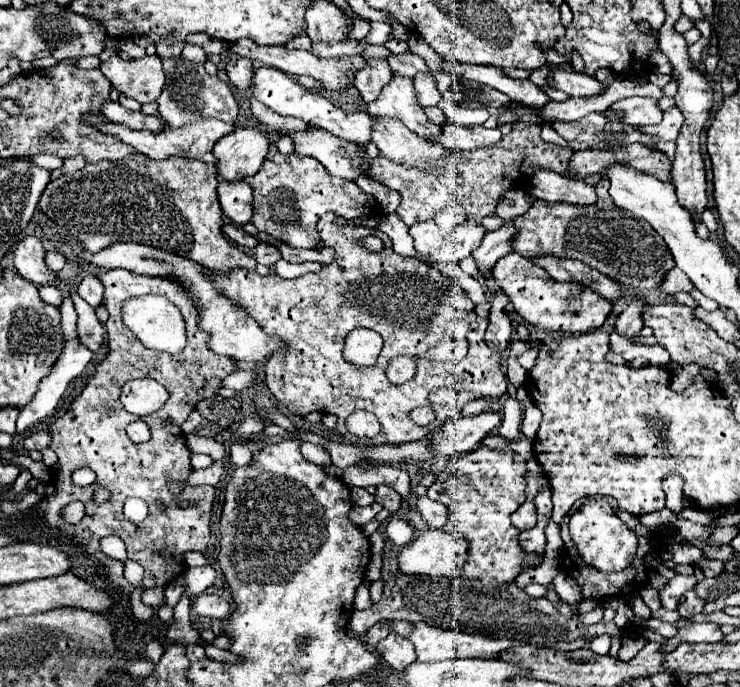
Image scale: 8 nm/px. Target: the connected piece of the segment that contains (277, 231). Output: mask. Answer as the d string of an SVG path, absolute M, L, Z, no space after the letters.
M270 144L268 156L260 170L244 178L254 188L254 220L252 224L294 248L316 248L320 246L320 236L316 232L318 216L322 212L336 212L348 220L366 218L376 212L376 202L372 196L362 192L354 182L344 182L330 176L318 160L300 154L280 154L276 144Z

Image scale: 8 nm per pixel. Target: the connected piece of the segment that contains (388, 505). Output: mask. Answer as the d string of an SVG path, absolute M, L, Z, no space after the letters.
M378 486L376 488L376 502L382 504L386 510L398 510L400 508L400 494L396 490L392 490L390 486Z

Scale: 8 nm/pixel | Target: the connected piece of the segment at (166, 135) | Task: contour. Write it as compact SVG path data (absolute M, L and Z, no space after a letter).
M86 114L82 116L82 122L84 124L90 124L90 126L96 126L100 132L104 134L110 134L114 138L120 138L124 144L132 146L136 152L142 152L144 156L148 158L154 158L154 160L162 160L162 158L168 158L168 156L186 156L186 158L196 158L196 160L202 160L202 162L210 162L210 164L216 164L217 160L212 154L212 148L214 144L234 132L236 124L230 126L228 122L222 122L222 120L214 120L214 118L208 118L208 120L202 120L202 122L194 122L190 126L180 126L180 128L172 128L172 126L166 126L162 132L148 132L148 130L132 130L128 126L122 126L122 124L114 124L110 120L106 120L106 116L102 114Z

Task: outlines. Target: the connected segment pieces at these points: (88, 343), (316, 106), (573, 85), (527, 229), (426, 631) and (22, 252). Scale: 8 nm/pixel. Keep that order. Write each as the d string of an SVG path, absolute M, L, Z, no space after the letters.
M72 292L70 298L72 298L72 302L76 306L76 312L78 312L78 336L80 336L82 344L88 350L96 352L102 346L104 328L102 328L102 324L98 320L94 308L88 302L84 302L76 292Z
M262 66L258 68L258 72L254 74L254 82L252 82L252 92L254 98L260 100L264 106L268 106L270 110L274 110L280 116L292 116L302 120L306 126L318 126L324 128L340 138L346 138L350 142L356 142L360 146L366 146L370 142L370 132L374 126L374 118L368 116L366 112L344 112L340 110L336 104L332 104L324 94L320 92L310 92L304 86L296 84L288 74L274 70L270 66Z
M554 68L548 76L548 86L554 90L562 90L572 98L588 98L596 92L600 92L600 82L596 78L590 78L582 72L568 72Z
M606 178L596 184L598 202L592 206L572 206L562 202L550 204L544 200L534 202L526 214L514 218L514 222L518 222L514 252L528 258L550 254L558 258L580 260L610 276L624 290L658 288L668 270L674 268L672 254L668 252L666 242L662 242L662 238L650 230L648 222L642 222L642 218L610 202L608 186L610 184Z
M414 624L414 630L408 636L408 640L414 644L420 662L436 662L436 660L452 660L452 658L496 658L502 652L512 650L516 646L516 640L508 640L508 638L500 640L500 638L490 638L480 634L466 634L466 632L428 626L428 624Z
M26 236L14 250L14 268L16 272L34 282L36 286L46 286L56 282L56 272L52 272L44 262L44 246L36 236Z

